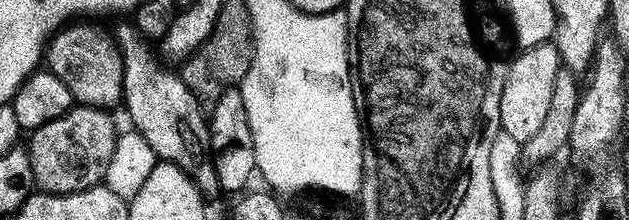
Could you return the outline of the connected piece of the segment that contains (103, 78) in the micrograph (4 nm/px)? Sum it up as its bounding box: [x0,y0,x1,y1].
[44,22,124,110]

